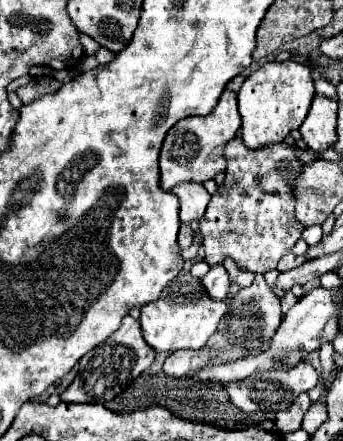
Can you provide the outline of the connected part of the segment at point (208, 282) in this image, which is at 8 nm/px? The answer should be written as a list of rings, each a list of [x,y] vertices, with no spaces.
[[[223,264],[211,266],[211,270],[201,278],[201,282],[213,300],[227,300],[229,288],[231,288],[231,278]]]

